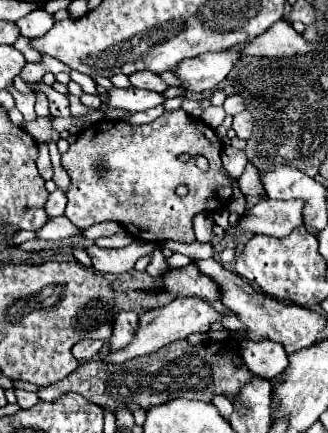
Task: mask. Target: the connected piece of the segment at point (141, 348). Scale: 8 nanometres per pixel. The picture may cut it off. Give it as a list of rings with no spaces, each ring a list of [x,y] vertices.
[[[174,299],[166,307],[152,309],[148,313],[140,315],[140,327],[138,327],[132,343],[126,349],[122,349],[122,351],[116,351],[112,355],[106,355],[104,361],[108,361],[108,363],[124,363],[124,361],[132,359],[132,357],[154,353],[160,347],[164,347],[168,343],[174,343],[178,339],[186,339],[192,333],[208,333],[214,323],[222,321],[222,317],[224,317],[224,313],[216,311],[212,305],[208,305],[202,299]]]

